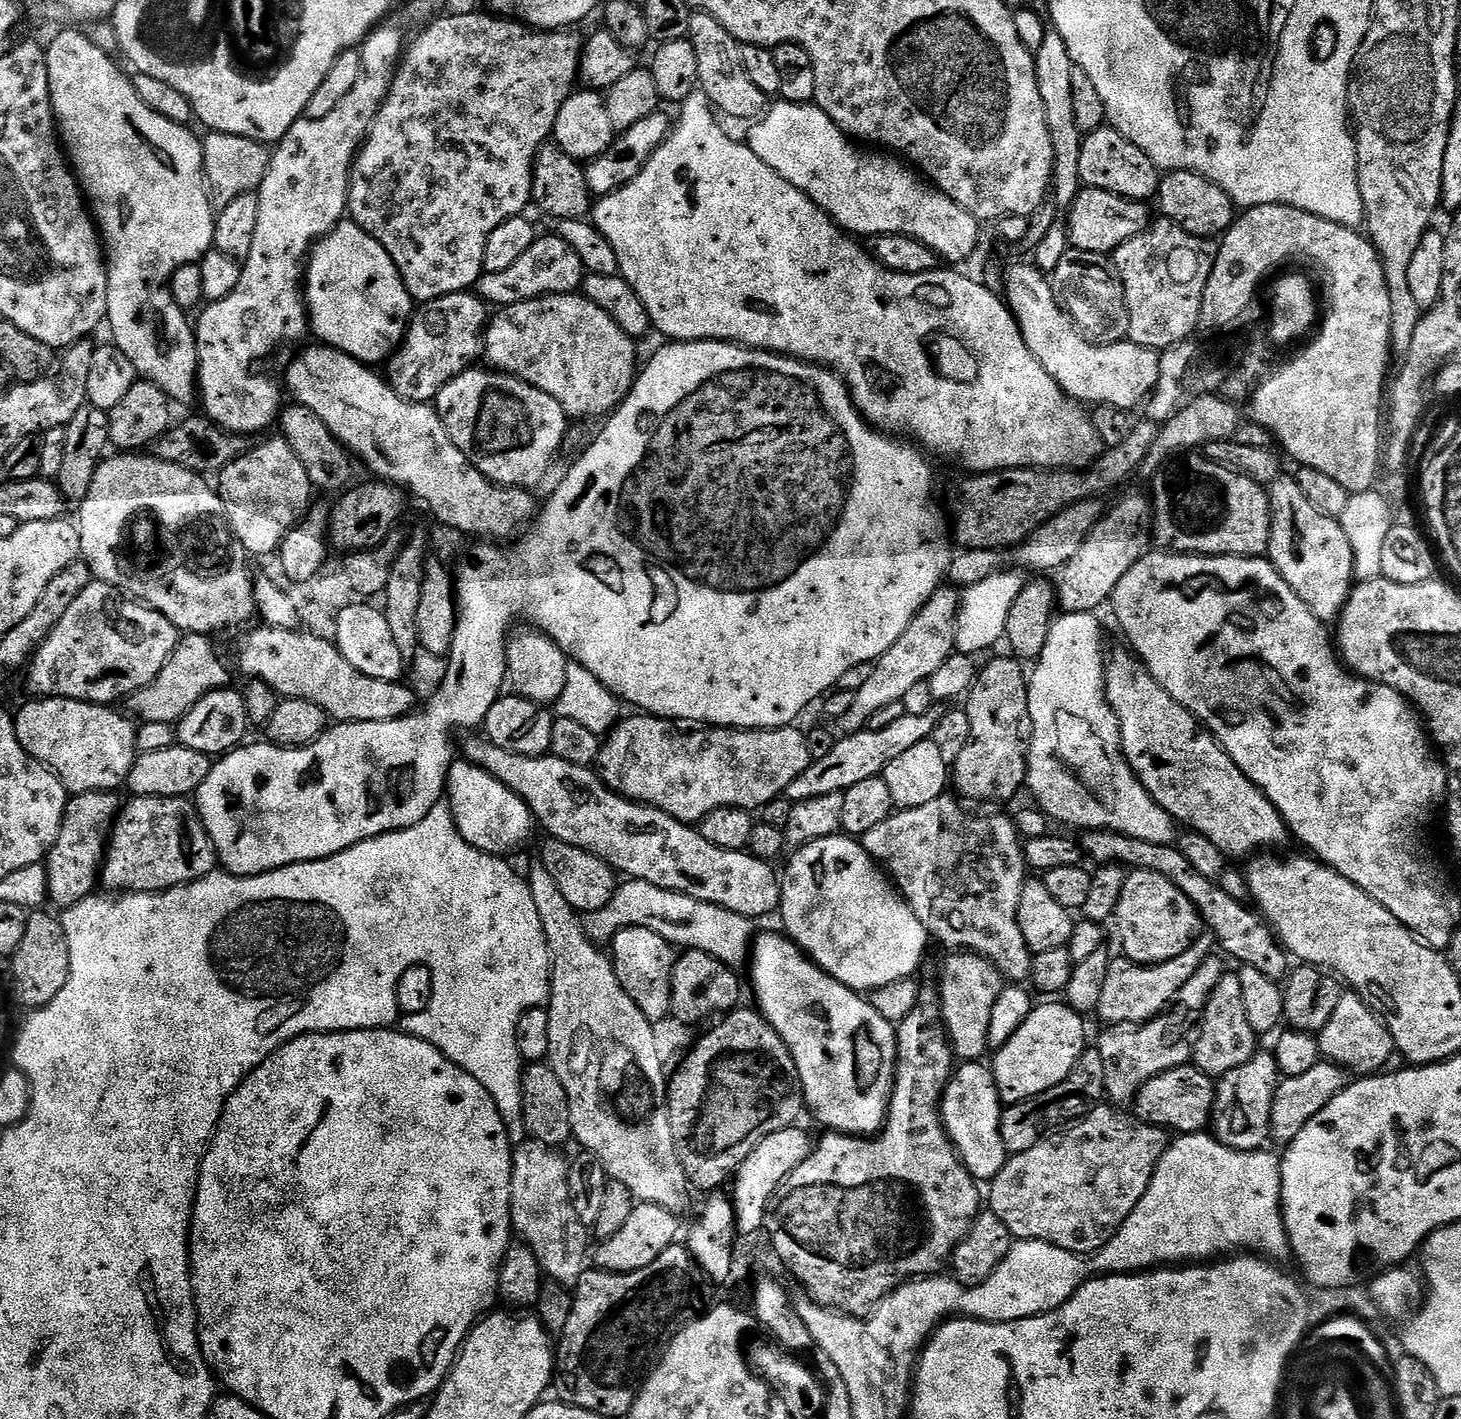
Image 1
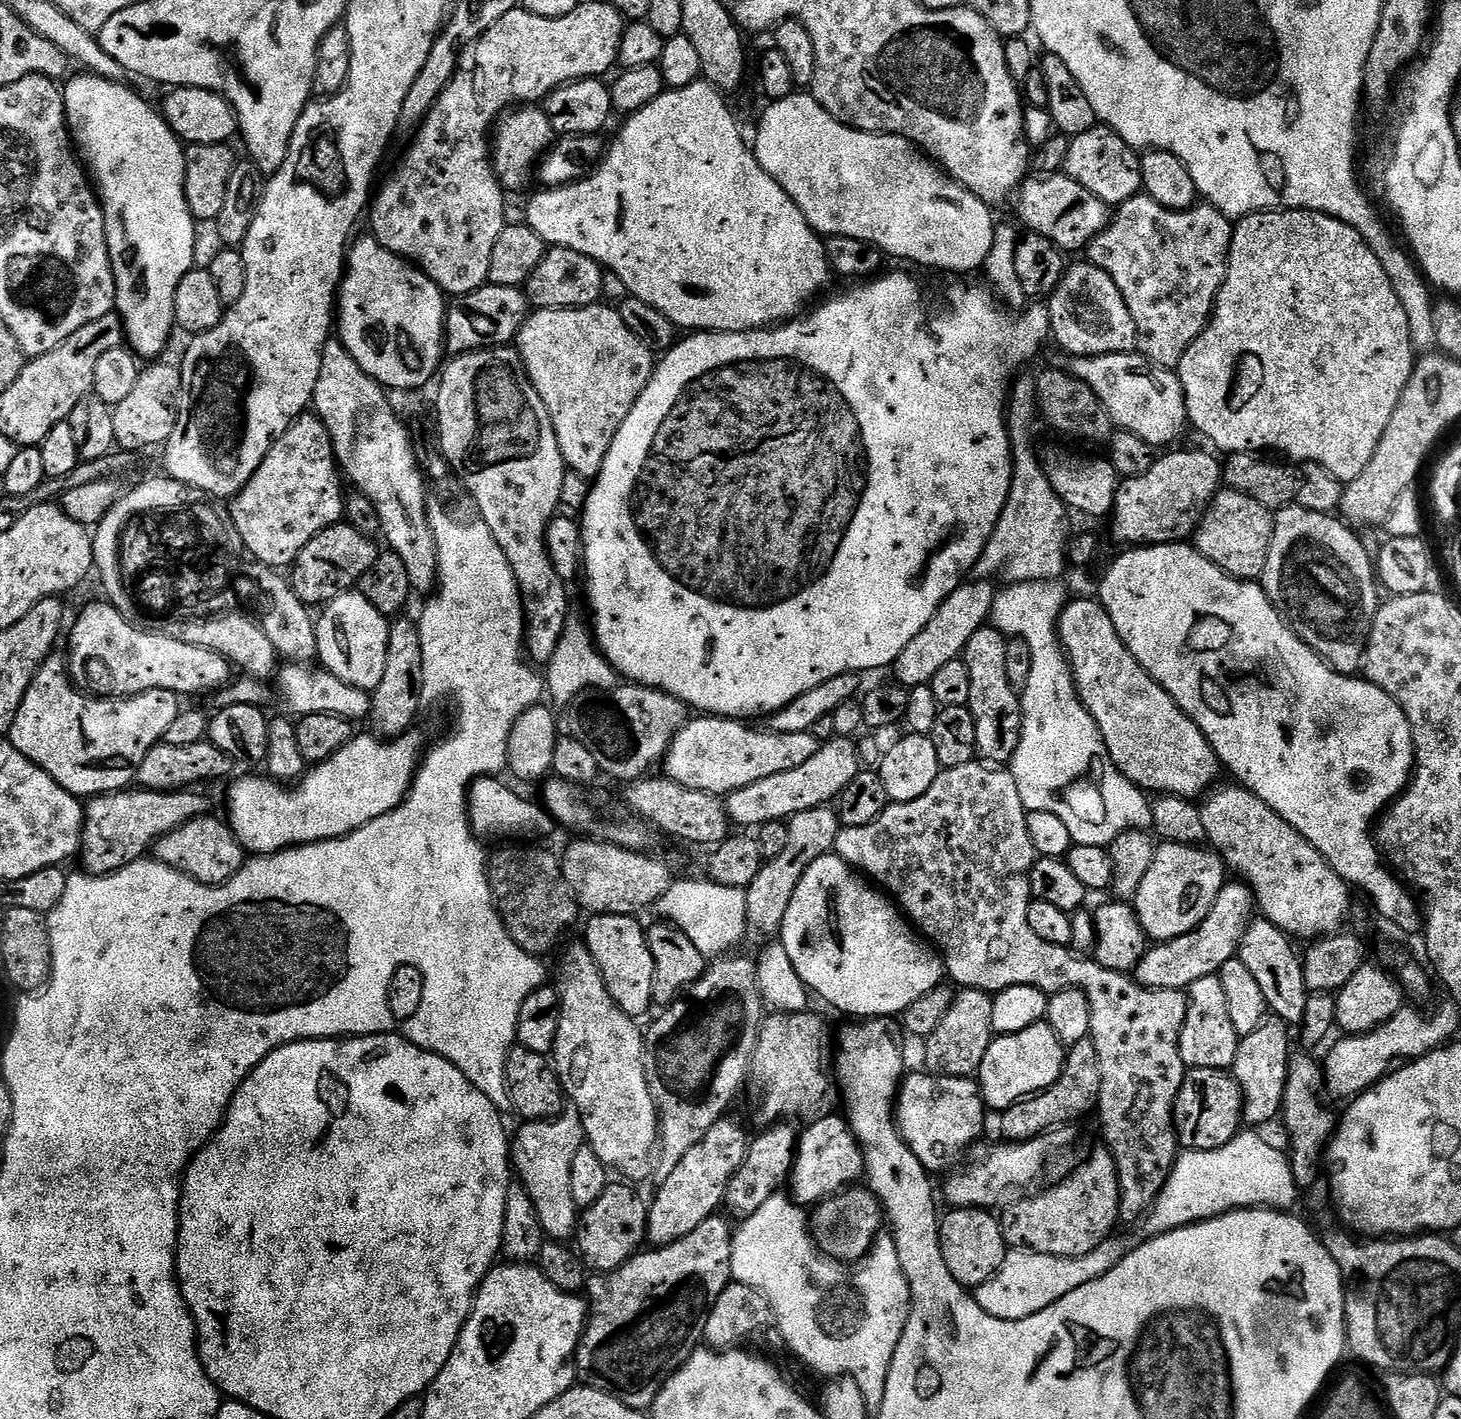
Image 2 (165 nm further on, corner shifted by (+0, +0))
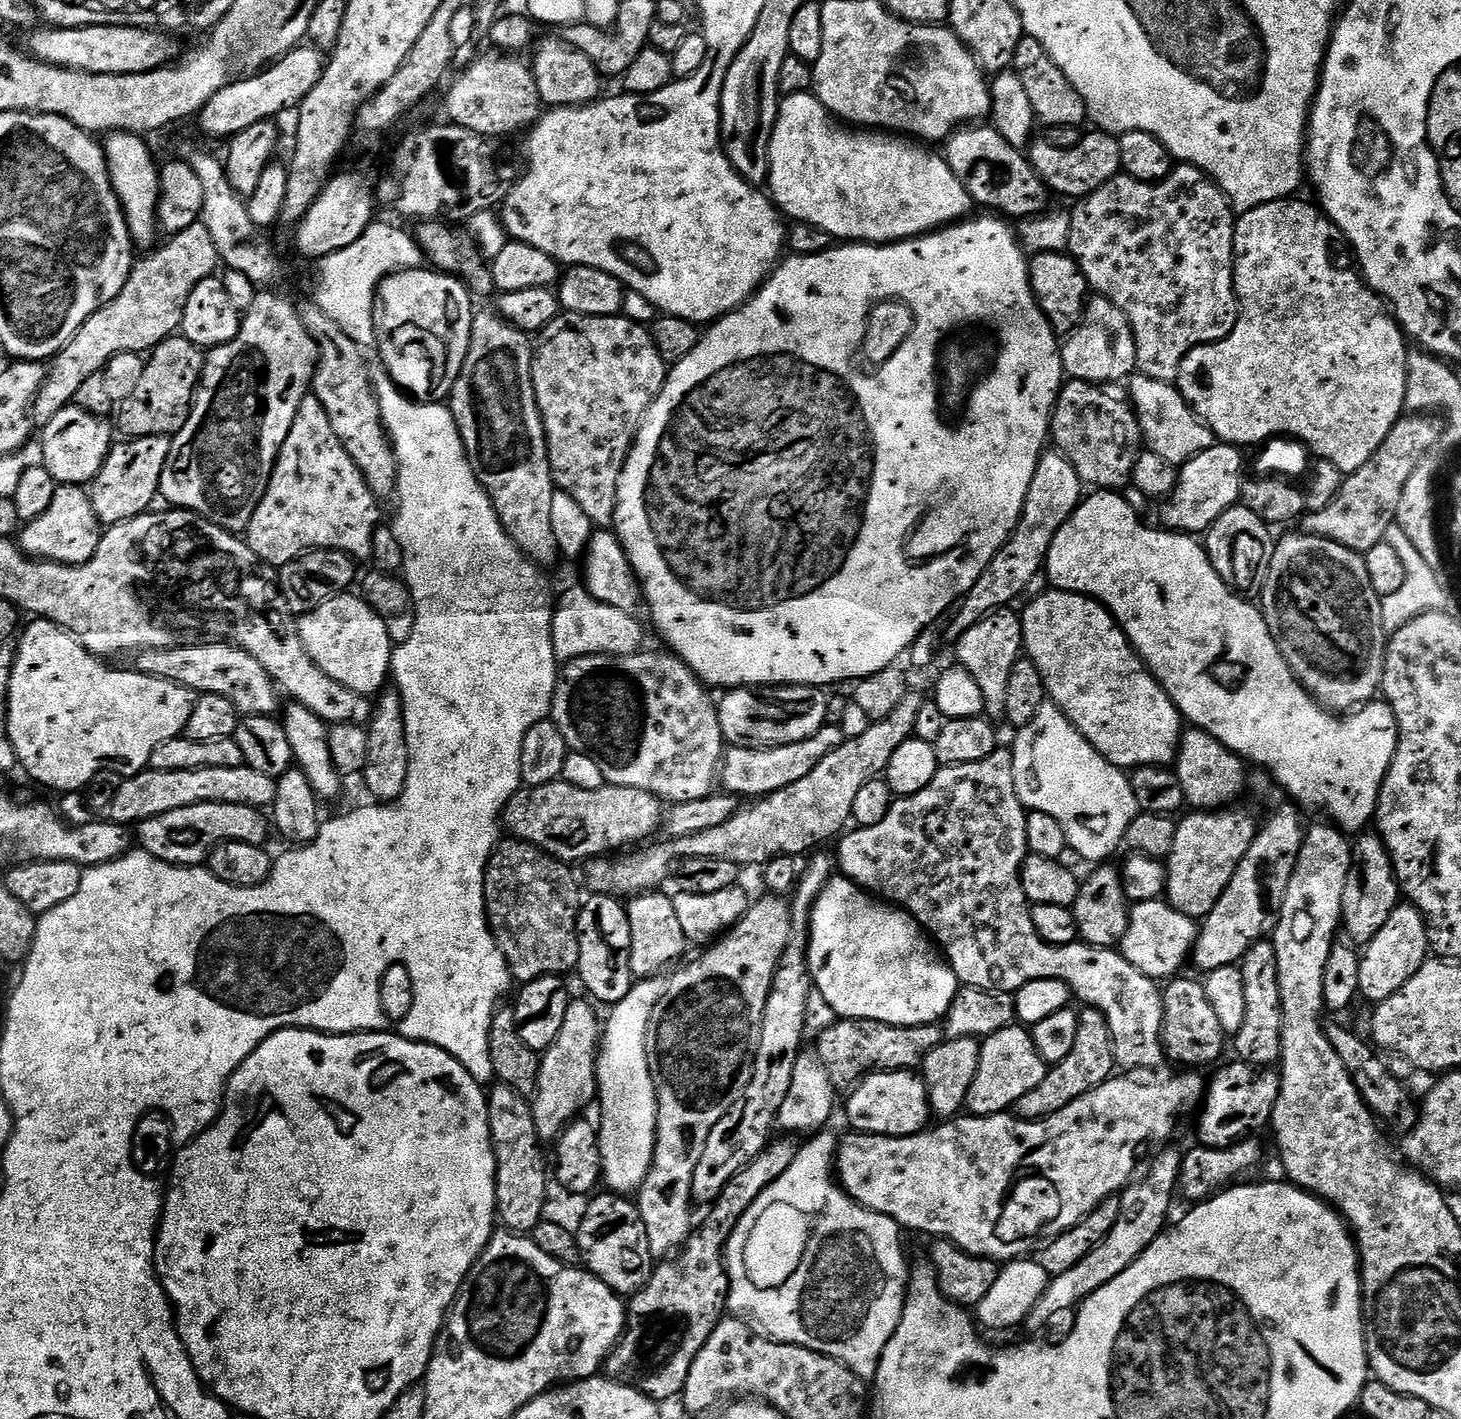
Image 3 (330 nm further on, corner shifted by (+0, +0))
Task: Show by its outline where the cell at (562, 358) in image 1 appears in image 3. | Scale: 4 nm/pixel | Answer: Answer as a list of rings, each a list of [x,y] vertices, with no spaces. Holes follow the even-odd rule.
[[[564,312],[550,322],[534,340],[532,350],[532,381],[534,382],[534,394],[538,402],[540,417],[544,423],[544,437],[548,447],[548,457],[550,458],[550,470],[552,471],[552,480],[556,483],[559,491],[570,494],[578,506],[586,513],[586,518],[590,518],[593,526],[600,530],[608,530],[613,527],[616,519],[616,503],[618,502],[618,482],[622,478],[624,463],[628,457],[628,452],[632,448],[632,441],[636,439],[636,430],[640,426],[644,415],[648,413],[648,407],[656,401],[656,396],[662,390],[662,386],[668,380],[670,365],[668,361],[658,354],[658,346],[654,346],[654,338],[651,331],[645,325],[636,324],[630,318],[619,316],[583,316],[573,312]]]

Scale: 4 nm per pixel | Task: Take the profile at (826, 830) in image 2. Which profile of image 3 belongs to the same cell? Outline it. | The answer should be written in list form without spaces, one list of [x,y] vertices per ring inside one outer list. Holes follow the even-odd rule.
[[[764,894],[761,900],[753,899],[748,905],[744,917],[728,929],[723,938],[717,939],[706,952],[702,953],[697,960],[692,960],[681,972],[671,973],[672,981],[667,981],[661,1000],[650,1014],[650,1030],[646,1030],[646,1062],[650,1066],[650,1078],[656,1091],[658,1102],[658,1122],[656,1123],[656,1145],[654,1146],[654,1158],[650,1170],[646,1174],[644,1184],[638,1189],[638,1195],[634,1203],[640,1208],[642,1223],[646,1226],[646,1238],[650,1238],[650,1254],[653,1261],[663,1262],[683,1248],[689,1236],[694,1231],[694,1220],[692,1224],[692,1183],[694,1182],[694,1170],[698,1161],[702,1158],[702,1150],[706,1150],[706,1138],[710,1138],[710,1130],[722,1122],[722,1118],[734,1106],[734,1102],[746,1090],[746,1086],[752,1077],[754,1070],[754,1058],[758,1054],[758,1042],[762,1038],[762,1022],[766,1010],[766,998],[772,989],[774,982],[774,970],[782,958],[782,950],[786,950],[786,942],[790,938],[790,918],[792,917],[792,905],[783,895]]]

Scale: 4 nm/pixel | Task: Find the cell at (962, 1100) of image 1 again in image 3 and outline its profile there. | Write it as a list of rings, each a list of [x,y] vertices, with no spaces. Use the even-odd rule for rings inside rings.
[[[915,1071],[870,1072],[848,1094],[848,1120],[857,1132],[868,1132],[871,1136],[913,1136],[929,1127],[928,1088]]]

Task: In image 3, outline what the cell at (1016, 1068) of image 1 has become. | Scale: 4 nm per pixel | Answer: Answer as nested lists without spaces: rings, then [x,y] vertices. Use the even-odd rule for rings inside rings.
[[[1024,1026],[998,1030],[998,1034],[983,1037],[978,1058],[978,1074],[968,1091],[967,1111],[973,1116],[997,1116],[999,1112],[1015,1109],[1022,1094],[1030,1094],[1042,1078],[1046,1078],[1049,1065],[1038,1054],[1031,1031]]]

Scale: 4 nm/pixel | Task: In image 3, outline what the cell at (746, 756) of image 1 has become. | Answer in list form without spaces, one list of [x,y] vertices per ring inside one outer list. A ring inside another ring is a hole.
[[[825,724],[810,738],[806,738],[802,742],[790,742],[790,746],[778,746],[777,748],[729,747],[725,751],[718,780],[723,791],[737,798],[769,796],[786,786],[794,786],[794,782],[806,778],[806,774],[810,774],[810,770],[814,770],[814,766],[818,766],[818,762],[822,762],[822,758],[826,758],[826,754],[834,754],[834,750],[838,750],[838,746],[842,746],[844,742],[844,735],[840,727]]]

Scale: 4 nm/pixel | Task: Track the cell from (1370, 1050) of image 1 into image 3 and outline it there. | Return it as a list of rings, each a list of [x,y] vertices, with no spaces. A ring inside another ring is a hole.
[[[1401,902],[1396,909],[1386,918],[1386,926],[1374,934],[1374,938],[1368,944],[1363,945],[1358,970],[1359,995],[1371,1002],[1379,1002],[1390,998],[1390,994],[1398,994],[1406,982],[1429,959],[1430,945],[1428,943],[1428,927],[1421,914],[1413,904]]]

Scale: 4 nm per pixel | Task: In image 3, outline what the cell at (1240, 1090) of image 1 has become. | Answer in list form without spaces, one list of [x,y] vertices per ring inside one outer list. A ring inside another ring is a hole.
[[[1265,938],[1250,946],[1238,967],[1246,994],[1246,1019],[1238,1034],[1231,1037],[1231,1051],[1233,1048],[1241,1061],[1253,1066],[1275,1065],[1282,1050],[1282,994],[1278,990],[1278,954],[1272,940]]]

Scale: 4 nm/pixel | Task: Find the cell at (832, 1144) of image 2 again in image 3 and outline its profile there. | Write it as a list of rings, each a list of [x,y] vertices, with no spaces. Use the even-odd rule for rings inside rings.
[[[1168,1066],[1133,1068],[1127,1074],[1113,1075],[1094,1090],[1082,1094],[1082,1098],[1074,1098],[1074,1102],[1070,1102],[1070,1106],[1058,1110],[1058,1114],[1050,1114],[1050,1118],[1045,1120],[1022,1120],[1019,1116],[1008,1112],[999,1112],[997,1116],[961,1114],[947,1122],[940,1122],[937,1128],[932,1126],[913,1136],[871,1136],[868,1132],[853,1131],[852,1136],[839,1141],[836,1149],[834,1172],[838,1177],[840,1187],[852,1199],[860,1203],[863,1208],[869,1208],[872,1212],[886,1214],[890,1219],[896,1221],[901,1229],[908,1231],[909,1228],[912,1232],[925,1232],[928,1238],[949,1240],[962,1250],[966,1250],[975,1256],[985,1256],[988,1260],[1011,1262],[1028,1258],[1041,1246],[1081,1224],[1101,1204],[1111,1201],[1113,1197],[1133,1183],[1134,1177],[1137,1175],[1136,1158],[1138,1150],[1143,1144],[1147,1140],[1162,1139],[1175,1126],[1176,1116],[1182,1115],[1183,1112],[1193,1111],[1192,1113],[1195,1113],[1201,1107],[1206,1091],[1206,1080],[1205,1077],[1200,1077],[1200,1074],[1196,1070],[1173,1070]]]

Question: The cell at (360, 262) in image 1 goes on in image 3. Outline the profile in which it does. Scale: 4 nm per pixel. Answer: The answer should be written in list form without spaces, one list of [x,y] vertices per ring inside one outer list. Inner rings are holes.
[[[421,266],[411,268],[405,272],[395,272],[393,276],[387,276],[376,288],[376,301],[372,306],[372,322],[376,327],[376,337],[374,339],[374,348],[380,351],[380,360],[386,369],[396,387],[403,390],[409,397],[415,398],[420,402],[444,402],[451,397],[454,382],[458,382],[458,378],[462,374],[462,366],[466,362],[466,354],[470,350],[470,334],[472,333],[472,317],[474,315],[474,307],[472,308],[472,296],[468,293],[469,285],[465,283],[459,276],[454,276],[439,270],[429,270],[427,267]]]

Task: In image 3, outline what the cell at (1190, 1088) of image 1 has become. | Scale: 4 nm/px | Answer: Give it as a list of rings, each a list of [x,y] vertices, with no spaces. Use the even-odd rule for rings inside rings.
[[[1247,1062],[1235,1063],[1225,1068],[1217,1067],[1212,1080],[1210,1076],[1207,1081],[1202,1107],[1198,1112],[1200,1125],[1196,1128],[1203,1147],[1228,1148],[1249,1134],[1256,1134],[1259,1128],[1267,1129],[1274,1114],[1274,1106],[1280,1097],[1279,1071]]]

